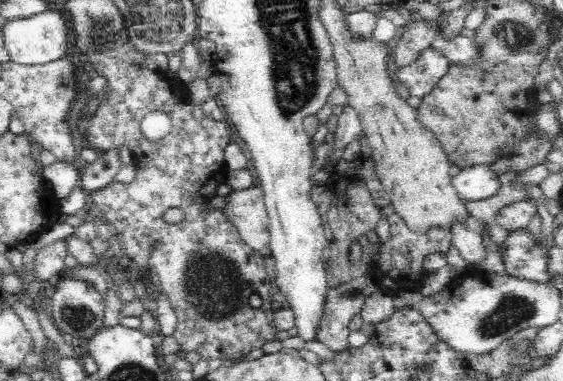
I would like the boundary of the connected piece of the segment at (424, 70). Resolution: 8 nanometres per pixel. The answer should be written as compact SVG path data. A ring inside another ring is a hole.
M431 46L422 51L411 65L398 69L397 75L400 83L409 89L409 95L421 99L433 89L433 84L447 73L450 65L443 52Z

